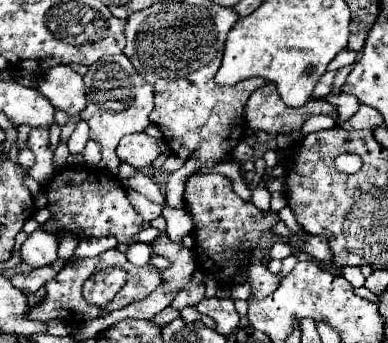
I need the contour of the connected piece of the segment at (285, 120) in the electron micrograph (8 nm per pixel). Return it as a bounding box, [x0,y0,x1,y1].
[245,84,337,134]

